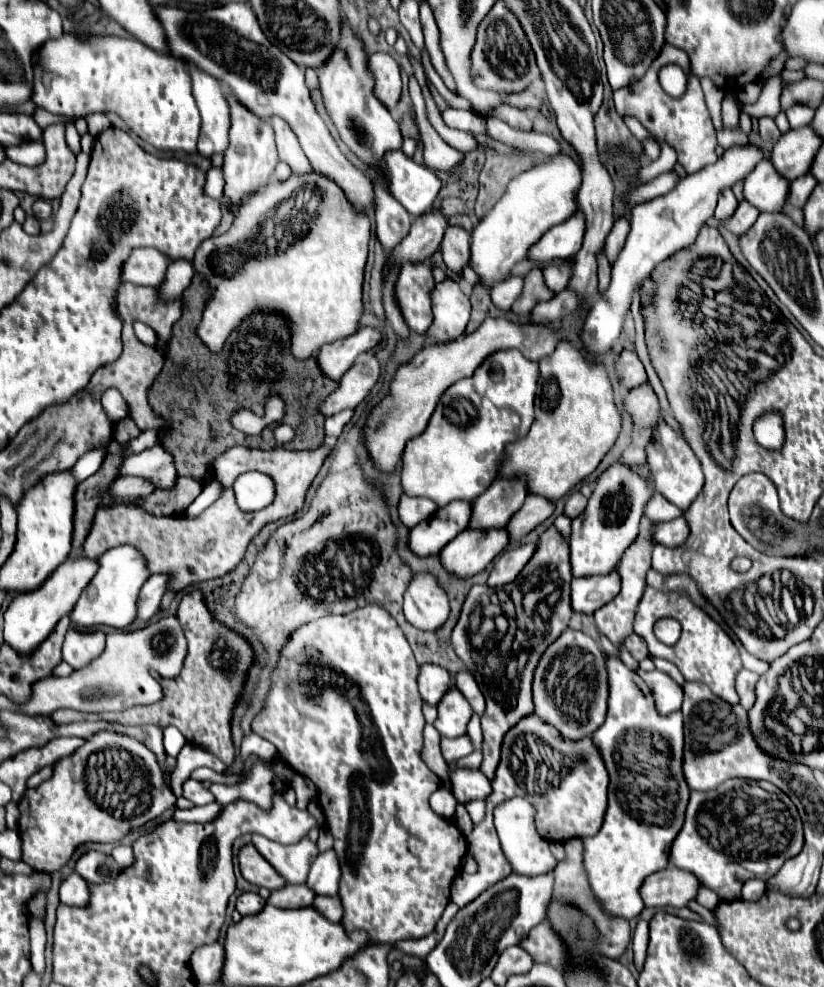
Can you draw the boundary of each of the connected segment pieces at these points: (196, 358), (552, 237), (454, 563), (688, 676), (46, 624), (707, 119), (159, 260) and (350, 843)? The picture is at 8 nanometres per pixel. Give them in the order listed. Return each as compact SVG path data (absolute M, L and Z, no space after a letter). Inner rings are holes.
M195 276L191 286L183 292L183 316L177 326L173 326L173 336L167 344L165 366L157 376L153 388L149 390L151 408L169 422L169 436L163 440L163 446L171 450L177 474L191 476L203 482L205 466L211 466L211 462L221 452L235 444L271 450L275 446L275 438L271 432L273 426L267 426L259 436L245 436L229 424L231 414L239 408L249 408L261 416L267 392L277 392L285 400L287 412L283 424L289 424L295 430L295 438L291 442L285 442L283 448L313 450L321 446L325 438L325 416L319 412L319 406L339 386L339 382L327 378L321 372L315 356L307 360L293 358L289 346L291 332L287 330L289 322L281 312L251 314L229 334L223 350L211 354L211 350L205 348L205 344L197 336L197 326L201 322L209 294L211 288L201 276ZM211 428L221 434L221 440L217 444L209 440Z
M577 210L569 220L565 220L559 226L553 226L553 230L549 230L541 238L541 242L537 242L529 250L529 260L553 262L571 258L581 248L583 234L585 234L585 214Z
M467 528L441 550L441 562L445 570L461 578L473 576L485 570L485 566L507 544L509 544L509 532L505 528L491 528L491 530Z
M647 586L643 598L639 600L639 606L637 606L633 632L639 634L641 638L645 638L645 642L649 646L649 654L663 656L665 660L673 662L679 668L679 672L685 676L685 680L705 682L713 690L713 694L717 694L725 702L729 702L731 705L739 703L739 696L735 690L735 678L739 674L739 670L743 668L739 650L737 650L735 642L729 638L729 634L715 620L711 620L711 616L705 610L701 610L697 604L693 604L693 600L685 592L659 592L659 590ZM667 616L675 618L683 628L681 638L675 646L661 644L653 634L653 624L659 618L667 618Z
M67 556L67 560L59 564L37 590L17 594L11 600L9 608L5 610L5 642L11 644L23 656L33 652L49 636L49 632L53 632L55 624L73 610L77 598L81 596L83 588L93 580L97 570L99 570L97 558Z
M665 46L661 50L661 54L653 60L653 64L649 66L647 74L641 80L635 80L629 86L623 86L623 88L613 92L613 102L615 102L615 108L621 116L637 118L655 138L669 142L669 146L673 146L677 150L679 164L685 168L685 172L695 174L695 172L703 170L705 166L717 162L715 128L711 124L711 116L709 116L709 110L705 106L703 90L701 90L701 84L697 78L689 76L687 92L681 98L671 98L661 88L657 76L659 76L661 66L667 66L667 64L677 64L685 72L689 72L689 58L685 58L685 52L677 50L675 46Z
M137 248L123 266L121 280L141 286L159 286L173 260L155 248Z
M365 606L365 608L357 608L357 610L353 610L349 614L341 614L341 616L325 616L325 618L319 618L319 620L313 620L313 622L301 626L299 630L295 630L291 634L291 638L281 654L279 668L273 674L273 686L267 696L265 710L261 710L257 714L257 718L253 718L253 724L251 724L253 732L259 734L261 738L269 740L277 748L279 756L283 756L285 762L297 774L301 774L317 784L319 804L327 818L327 828L331 830L331 834L335 838L333 850L339 856L341 872L343 872L341 886L339 886L341 902L345 906L343 922L345 922L345 926L349 926L349 930L369 932L373 942L379 942L379 944L395 944L399 940L425 938L435 928L445 906L449 904L451 882L457 876L457 872L461 868L461 858L467 852L467 840L465 840L465 836L461 838L459 828L453 822L437 816L429 806L429 796L439 788L441 780L427 768L427 764L421 758L425 718L421 712L423 702L421 702L421 696L417 690L417 674L419 674L419 666L413 658L409 642L405 640L405 634L397 626L397 622L391 618L391 614L385 612L381 606Z

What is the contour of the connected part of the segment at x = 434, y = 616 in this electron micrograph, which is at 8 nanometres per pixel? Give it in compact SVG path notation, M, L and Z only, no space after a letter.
M417 572L405 592L405 620L423 630L435 632L449 616L449 600L431 572Z

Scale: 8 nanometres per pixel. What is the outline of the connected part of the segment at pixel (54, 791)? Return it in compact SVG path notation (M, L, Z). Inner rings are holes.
M99 732L77 752L53 764L49 780L25 792L19 800L19 836L23 840L23 862L39 872L55 872L85 842L119 842L127 832L139 828L175 804L175 794L165 784L157 756L139 740Z

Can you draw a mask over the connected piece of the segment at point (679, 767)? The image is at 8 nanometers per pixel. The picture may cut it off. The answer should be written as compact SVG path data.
M607 656L609 670L609 712L603 726L593 734L593 744L599 750L605 768L609 772L609 806L605 812L599 834L585 838L585 870L589 874L591 888L601 900L603 908L611 916L635 918L645 908L639 888L645 878L669 866L669 850L673 840L683 828L685 808L689 802L689 786L683 776L683 718L681 712L659 716L655 702L645 684L637 682L637 676L613 656Z

